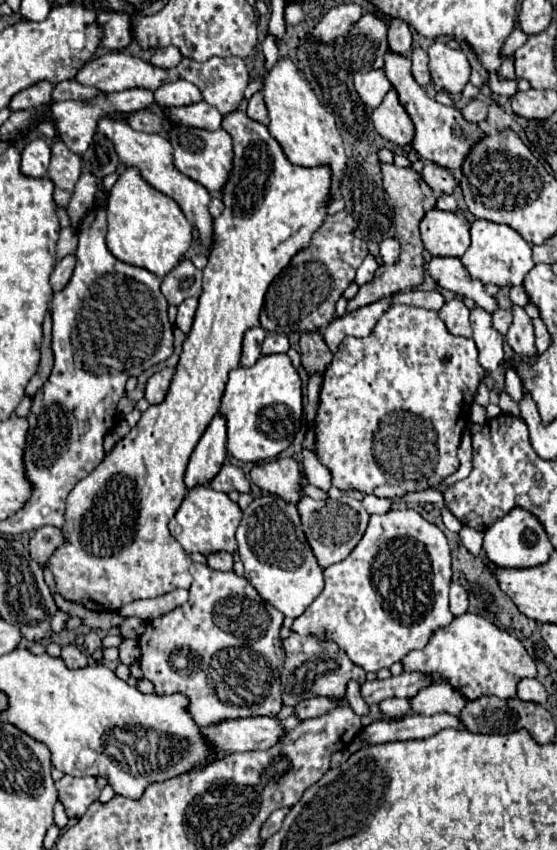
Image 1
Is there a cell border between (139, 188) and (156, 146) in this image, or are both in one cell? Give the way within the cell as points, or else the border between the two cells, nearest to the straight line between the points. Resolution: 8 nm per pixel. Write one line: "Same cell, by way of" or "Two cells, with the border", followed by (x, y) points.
Two cells, with the border (122, 167), (138, 168), (142, 178), (150, 186), (156, 188), (156, 190), (173, 198), (186, 217)

